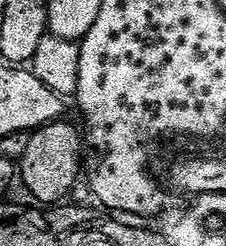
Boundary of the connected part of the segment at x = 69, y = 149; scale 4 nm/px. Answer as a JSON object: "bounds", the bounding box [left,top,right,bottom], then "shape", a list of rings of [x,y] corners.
{"bounds":[19,121,83,205],"shape":[[[66,121],[51,122],[31,133],[28,150],[19,159],[21,183],[43,205],[62,202],[81,175],[83,161],[83,137]]]}

